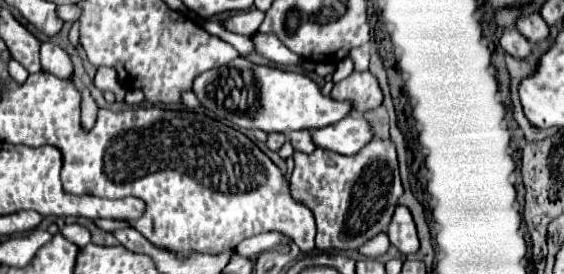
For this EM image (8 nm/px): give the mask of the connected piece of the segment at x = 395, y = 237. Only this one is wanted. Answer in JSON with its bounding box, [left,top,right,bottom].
[388,206,418,254]

